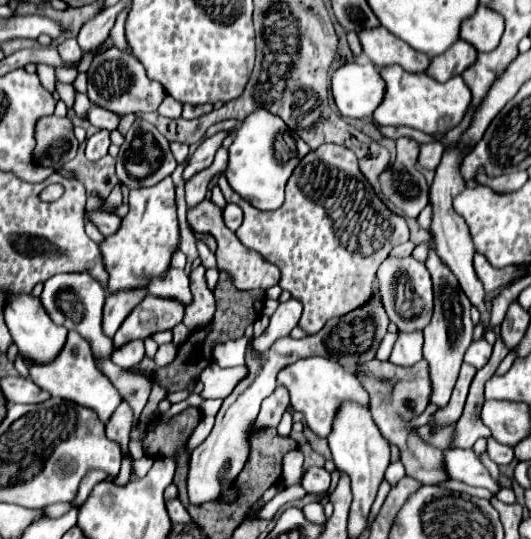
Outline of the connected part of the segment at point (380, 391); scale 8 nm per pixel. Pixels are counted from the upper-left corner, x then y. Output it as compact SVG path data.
M371 360L357 366L355 376L359 378L361 386L369 392L373 398L371 412L373 420L379 426L383 438L389 440L389 444L395 444L401 450L401 462L407 470L407 476L421 480L423 484L437 484L445 480L443 472L439 472L439 464L443 464L443 454L433 444L427 444L419 434L417 428L411 424L417 416L421 416L429 404L429 376L427 376L427 362L421 360L419 364L411 368L399 368L391 362Z

